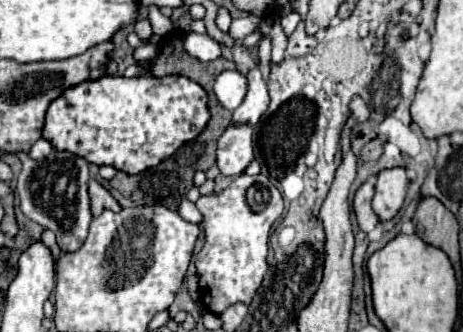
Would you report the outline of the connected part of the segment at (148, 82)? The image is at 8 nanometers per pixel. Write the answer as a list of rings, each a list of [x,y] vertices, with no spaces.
[[[103,75],[97,81],[85,81],[77,87],[71,87],[49,105],[43,125],[43,137],[57,151],[69,151],[73,155],[85,157],[93,165],[111,165],[117,171],[135,175],[159,165],[163,159],[173,155],[183,143],[195,139],[205,129],[207,121],[209,109],[203,87],[183,75],[169,75],[163,79],[145,75],[135,79]]]

